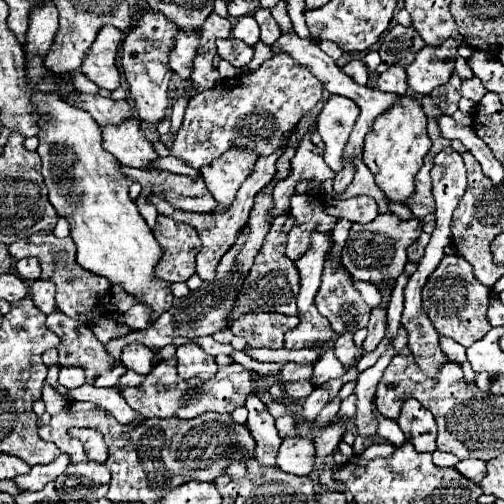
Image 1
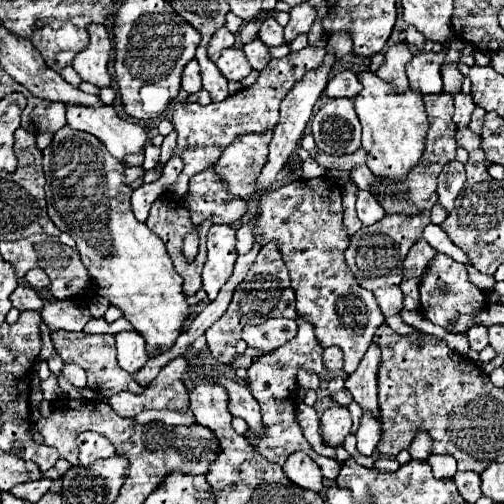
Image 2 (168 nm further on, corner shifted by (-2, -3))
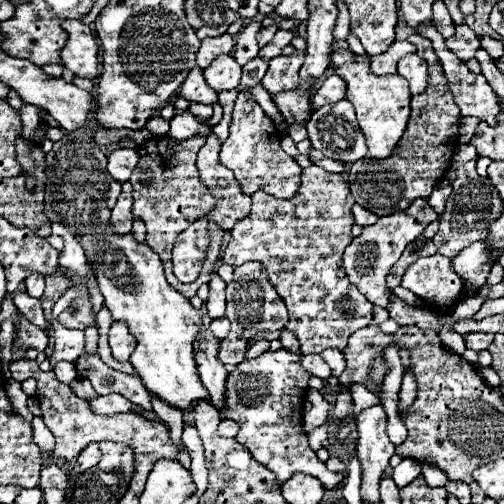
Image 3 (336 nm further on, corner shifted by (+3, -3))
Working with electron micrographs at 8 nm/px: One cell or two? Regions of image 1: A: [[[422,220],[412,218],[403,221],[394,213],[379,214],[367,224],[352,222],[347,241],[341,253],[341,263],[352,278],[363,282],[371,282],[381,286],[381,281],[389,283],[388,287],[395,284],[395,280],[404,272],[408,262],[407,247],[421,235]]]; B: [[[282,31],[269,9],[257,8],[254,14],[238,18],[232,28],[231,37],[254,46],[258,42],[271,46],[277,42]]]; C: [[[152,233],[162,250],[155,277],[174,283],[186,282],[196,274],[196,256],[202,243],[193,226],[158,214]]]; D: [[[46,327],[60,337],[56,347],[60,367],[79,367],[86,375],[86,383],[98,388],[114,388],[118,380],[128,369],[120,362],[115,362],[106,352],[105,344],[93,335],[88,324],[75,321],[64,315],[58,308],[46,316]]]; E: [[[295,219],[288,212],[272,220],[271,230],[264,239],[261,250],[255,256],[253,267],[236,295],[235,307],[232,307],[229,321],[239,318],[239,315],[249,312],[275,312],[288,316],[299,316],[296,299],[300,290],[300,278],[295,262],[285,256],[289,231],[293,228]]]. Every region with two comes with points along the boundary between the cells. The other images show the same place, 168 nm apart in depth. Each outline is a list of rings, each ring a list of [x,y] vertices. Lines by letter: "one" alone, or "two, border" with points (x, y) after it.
A: one
B: two, border (253, 14), (252, 17), (258, 24), (260, 41)
C: one
D: one
E: one

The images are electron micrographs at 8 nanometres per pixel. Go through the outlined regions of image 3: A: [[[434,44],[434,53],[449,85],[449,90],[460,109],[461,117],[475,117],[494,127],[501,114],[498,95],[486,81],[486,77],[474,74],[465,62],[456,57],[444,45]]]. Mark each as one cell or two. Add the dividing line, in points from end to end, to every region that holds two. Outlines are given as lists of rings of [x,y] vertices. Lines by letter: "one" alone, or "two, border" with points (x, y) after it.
A: one

